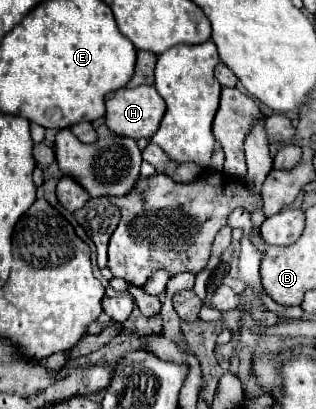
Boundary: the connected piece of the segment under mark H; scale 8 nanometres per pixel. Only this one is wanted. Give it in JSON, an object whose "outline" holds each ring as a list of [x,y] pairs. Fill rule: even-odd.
{"outline":[[[138,86],[132,90],[120,88],[106,102],[106,116],[104,118],[106,118],[106,126],[114,134],[122,134],[122,136],[130,136],[130,138],[140,140],[140,138],[150,138],[158,130],[164,110],[166,110],[166,104],[154,86]]]}

